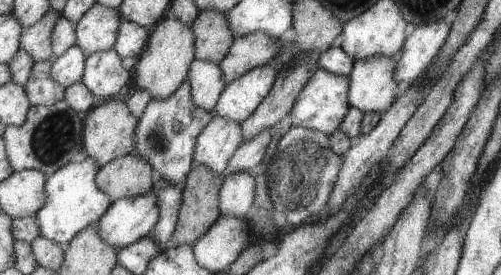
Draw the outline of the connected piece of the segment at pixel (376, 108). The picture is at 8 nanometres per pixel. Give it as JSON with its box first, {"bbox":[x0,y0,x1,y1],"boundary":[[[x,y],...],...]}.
{"bbox":[349,55,399,114],"boundary":[[[385,55],[361,58],[349,75],[351,106],[367,114],[385,113],[394,105],[399,79],[395,77],[399,65],[396,58]]]}

